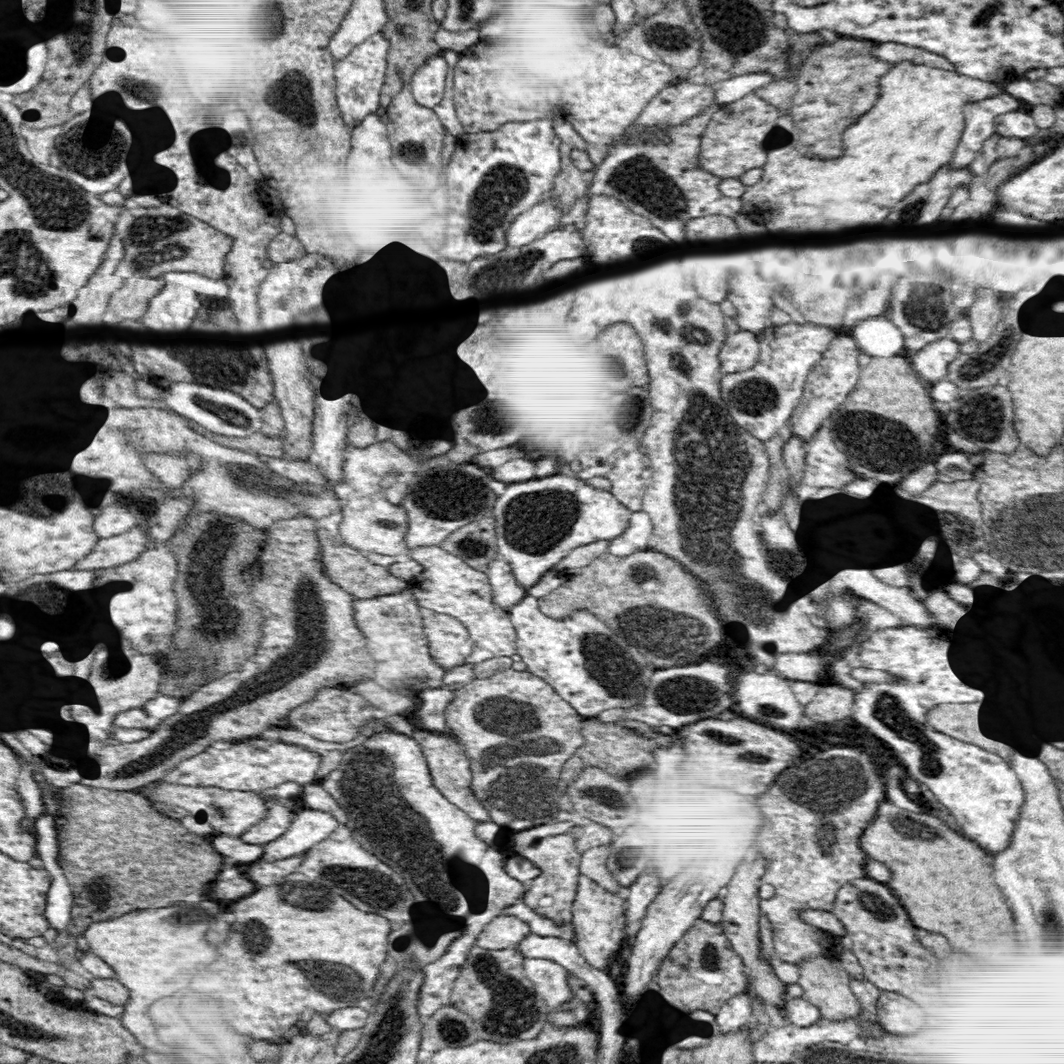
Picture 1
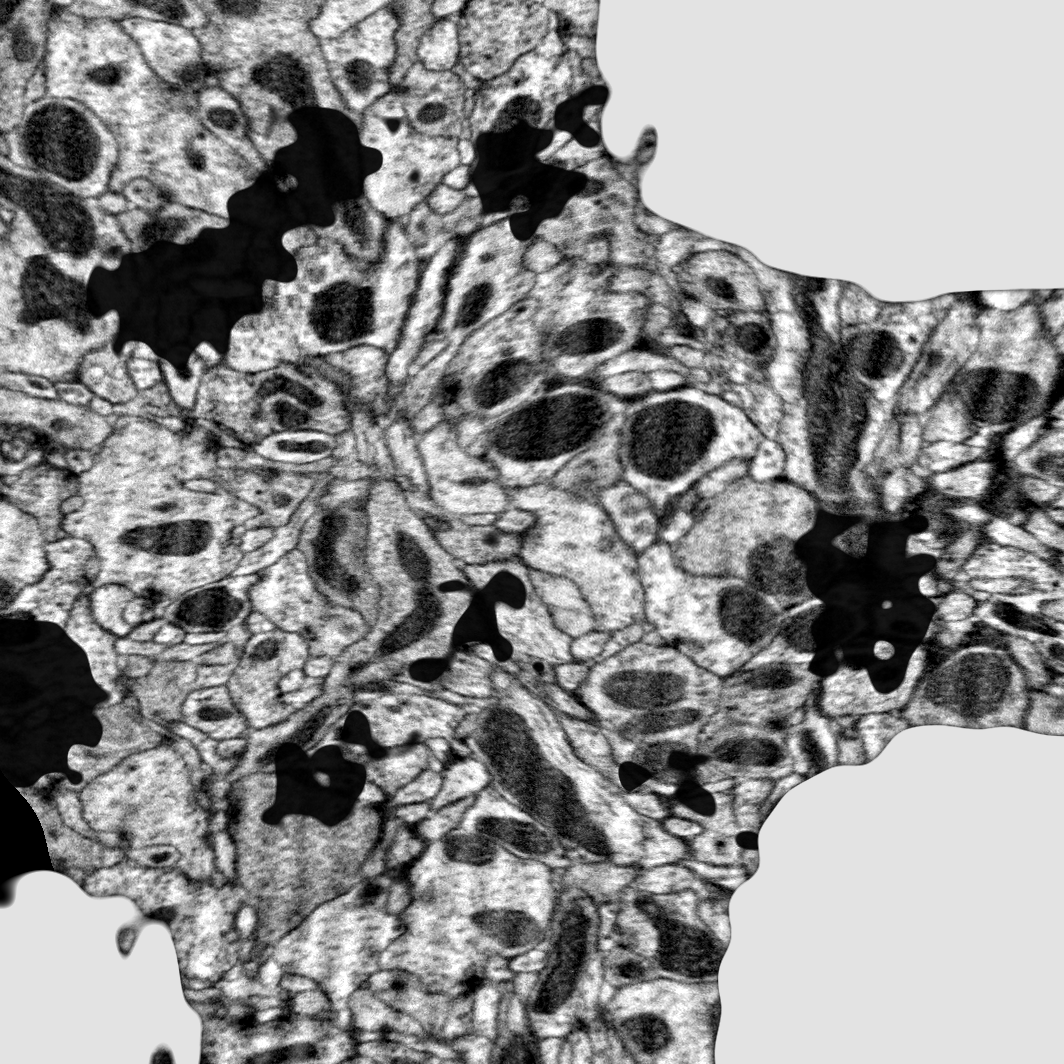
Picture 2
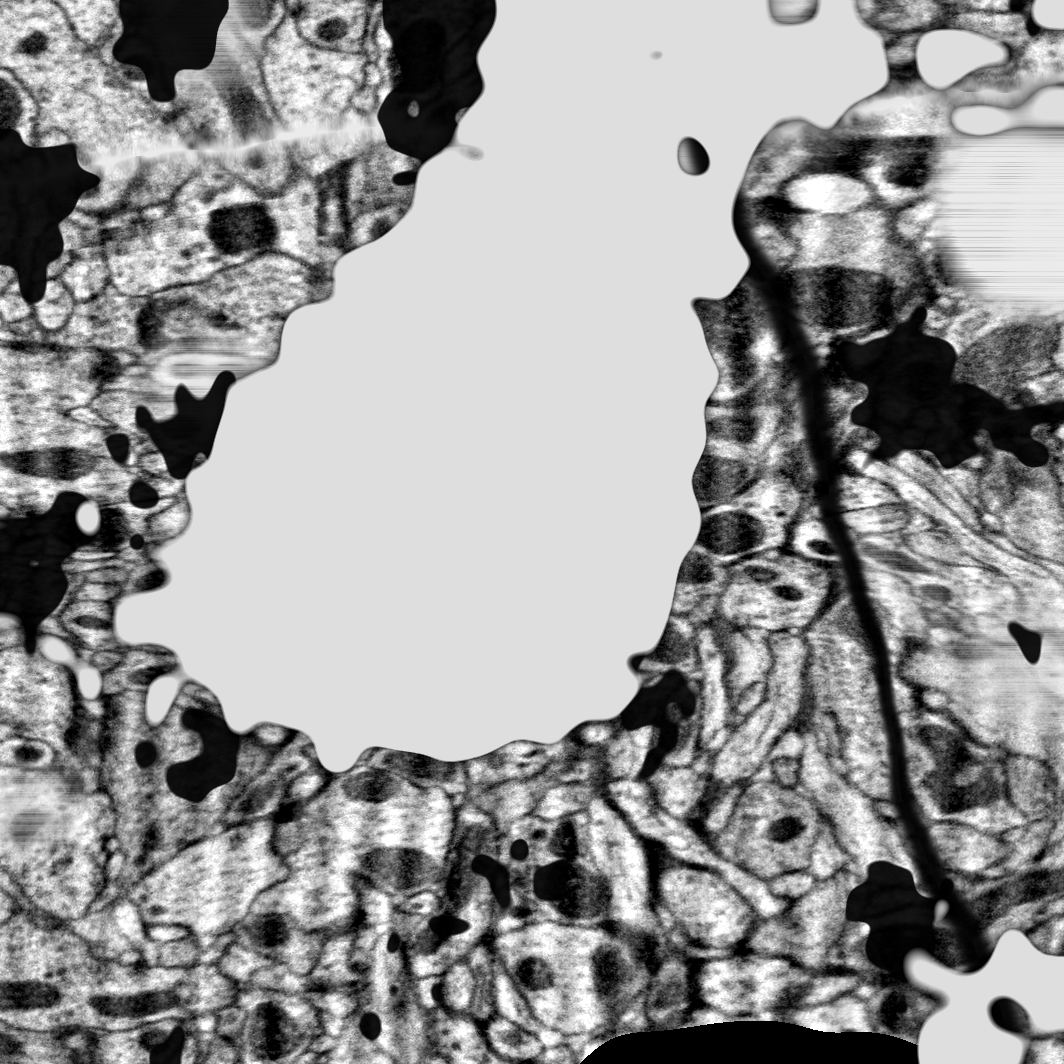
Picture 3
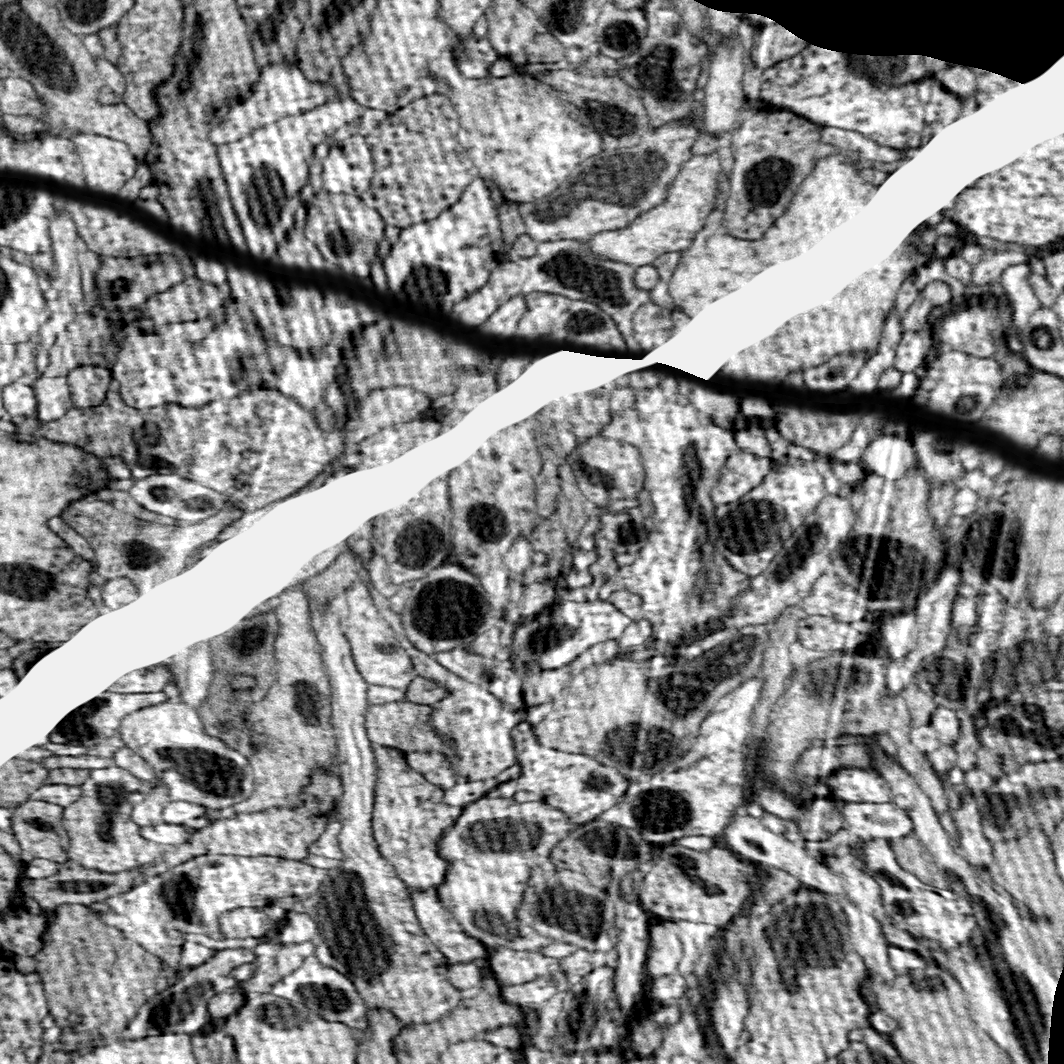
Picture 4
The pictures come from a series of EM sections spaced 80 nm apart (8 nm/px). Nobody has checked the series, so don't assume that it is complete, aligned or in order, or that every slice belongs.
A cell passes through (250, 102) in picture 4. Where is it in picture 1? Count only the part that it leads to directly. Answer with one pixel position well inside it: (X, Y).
(367, 15)

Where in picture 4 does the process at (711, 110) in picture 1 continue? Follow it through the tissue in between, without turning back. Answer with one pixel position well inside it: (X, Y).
(566, 267)

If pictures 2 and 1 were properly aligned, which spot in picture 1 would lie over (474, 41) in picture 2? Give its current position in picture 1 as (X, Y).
(465, 88)

